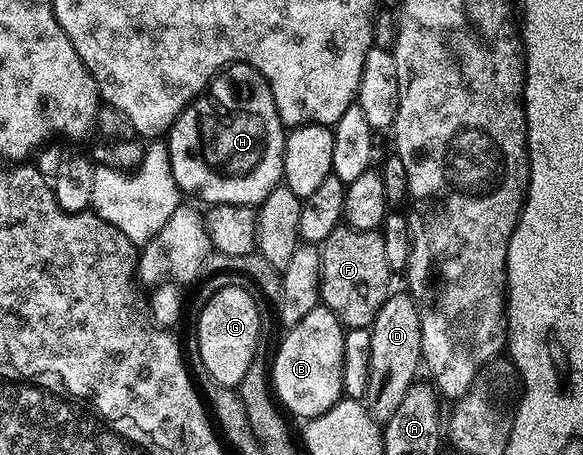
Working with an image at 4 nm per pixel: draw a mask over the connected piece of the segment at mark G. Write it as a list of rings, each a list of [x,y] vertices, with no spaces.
[[[240,286],[222,287],[222,291],[214,291],[214,295],[202,307],[202,311],[195,314],[194,332],[198,339],[198,355],[202,355],[202,364],[206,371],[218,379],[226,387],[236,389],[232,381],[239,387],[242,383],[240,373],[246,375],[244,365],[250,367],[254,359],[255,348],[258,344],[259,315],[258,307],[255,306],[254,293],[252,289],[245,289],[243,293]]]

